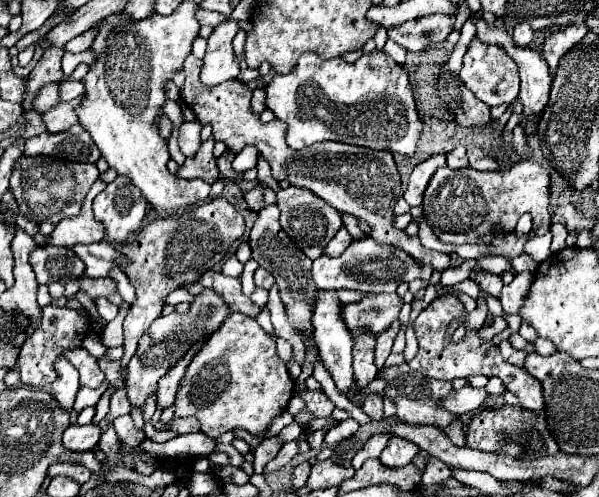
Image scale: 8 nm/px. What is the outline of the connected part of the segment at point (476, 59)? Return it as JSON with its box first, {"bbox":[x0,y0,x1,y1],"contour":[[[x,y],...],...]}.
{"bbox":[458,37,520,107],"contour":[[[474,37],[466,49],[464,63],[458,75],[462,83],[488,107],[510,105],[518,99],[518,91],[520,91],[518,65],[504,53],[504,49],[500,49],[500,45],[484,45],[480,39]]]}

